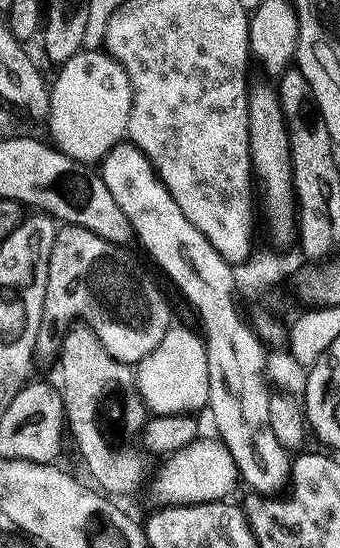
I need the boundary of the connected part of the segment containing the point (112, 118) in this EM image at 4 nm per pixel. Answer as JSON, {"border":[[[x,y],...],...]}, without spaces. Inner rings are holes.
{"border":[[[104,50],[99,51],[82,51],[75,57],[71,57],[60,68],[61,76],[57,79],[57,84],[54,82],[51,87],[51,109],[49,110],[49,117],[47,126],[49,131],[53,134],[51,138],[52,146],[61,151],[69,158],[73,158],[76,162],[84,163],[86,165],[100,164],[101,160],[109,155],[111,149],[118,147],[119,144],[126,142],[129,133],[129,122],[131,121],[131,109],[133,108],[133,86],[127,77],[127,73],[123,69],[123,65],[119,65],[119,61],[115,61],[113,56],[106,53]]]}

